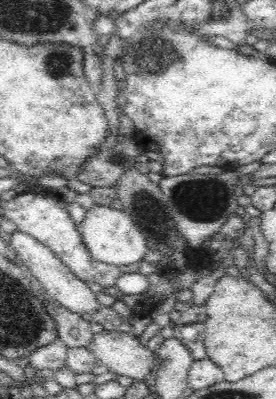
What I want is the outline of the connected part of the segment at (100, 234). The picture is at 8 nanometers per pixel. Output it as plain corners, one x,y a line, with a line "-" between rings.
94,205
87,209
85,217
80,222
79,231
89,253
104,264
117,267
130,266
142,260
149,249
144,234
133,223
130,215
110,205

